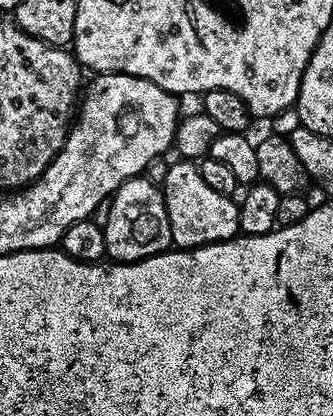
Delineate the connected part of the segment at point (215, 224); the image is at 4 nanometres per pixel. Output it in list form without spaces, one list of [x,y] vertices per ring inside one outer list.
[[[176,159],[176,162],[173,160],[162,184],[162,192],[175,248],[196,249],[200,245],[230,241],[240,233],[239,204],[232,197],[218,195],[218,191],[212,190],[203,181],[199,168],[193,162],[183,159]]]

